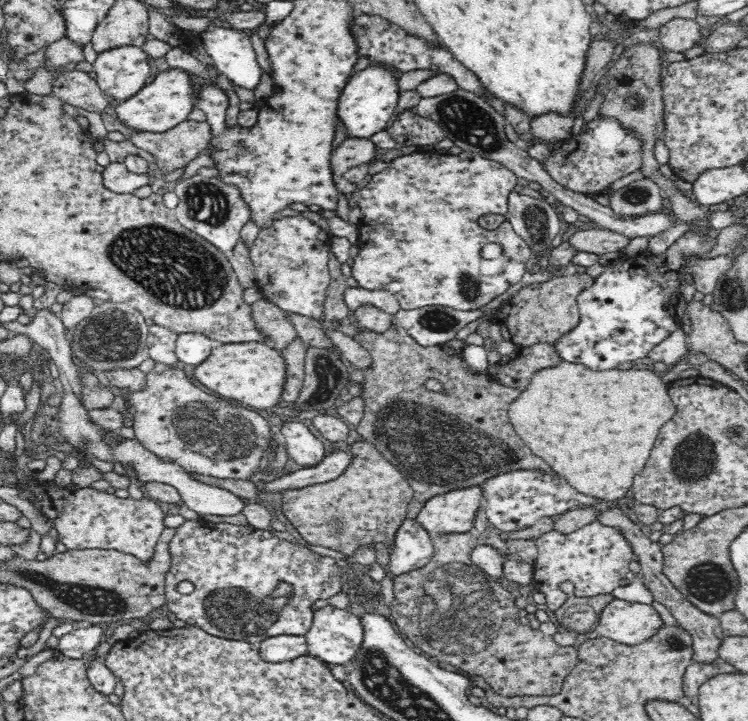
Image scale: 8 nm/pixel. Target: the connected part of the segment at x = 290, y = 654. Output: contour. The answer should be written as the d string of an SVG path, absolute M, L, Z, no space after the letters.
M282 634L270 636L259 642L258 654L260 659L269 663L279 663L306 655L308 652L305 636Z

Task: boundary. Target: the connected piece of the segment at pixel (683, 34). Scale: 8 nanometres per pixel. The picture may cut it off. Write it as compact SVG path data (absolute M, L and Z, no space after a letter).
M674 17L659 27L662 48L672 52L684 52L700 40L700 29L694 19Z

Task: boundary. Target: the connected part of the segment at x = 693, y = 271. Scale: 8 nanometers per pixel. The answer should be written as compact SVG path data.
M698 254L684 256L683 273L692 276L692 284L702 294L710 294L716 288L718 278L730 268L732 257L719 255L715 258L702 258Z

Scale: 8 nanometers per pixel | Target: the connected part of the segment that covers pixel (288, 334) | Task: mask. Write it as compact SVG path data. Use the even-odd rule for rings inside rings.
M266 298L250 305L250 317L256 323L258 331L264 335L264 339L272 341L272 348L276 351L286 350L289 344L298 337L286 313Z

